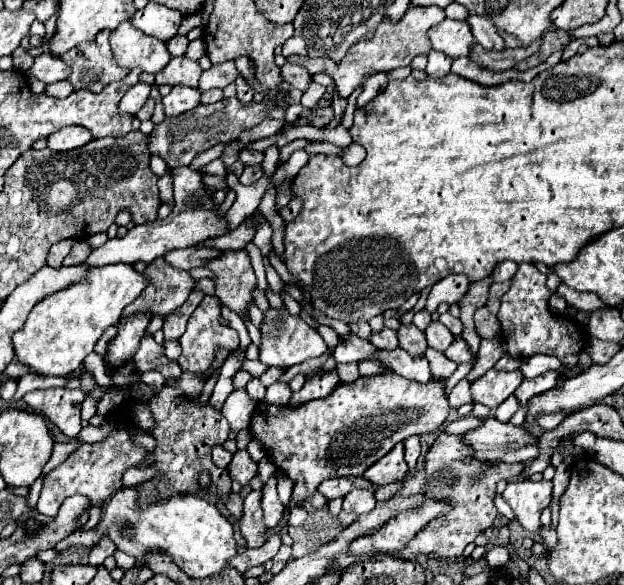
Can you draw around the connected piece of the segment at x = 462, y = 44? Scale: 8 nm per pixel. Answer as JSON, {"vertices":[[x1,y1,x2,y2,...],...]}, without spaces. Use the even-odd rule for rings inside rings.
{"vertices":[[444,20,428,30,428,38,432,42,432,48,438,52,444,52,450,58,468,56,470,46,476,42,468,22,458,20]]}

